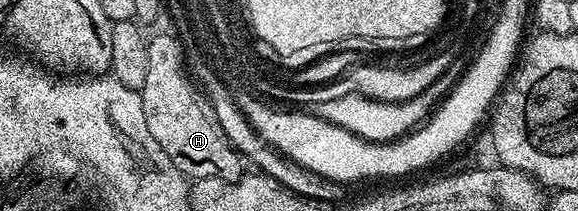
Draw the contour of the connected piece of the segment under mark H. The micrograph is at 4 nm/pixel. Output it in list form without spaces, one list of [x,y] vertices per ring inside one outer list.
[[[174,34],[151,35],[147,41],[147,58],[145,85],[141,92],[143,96],[143,120],[153,133],[153,141],[169,153],[169,161],[181,169],[181,173],[186,175],[188,180],[194,181],[205,177],[217,177],[232,183],[245,174],[245,159],[240,154],[238,148],[231,143],[231,139],[222,129],[221,121],[217,119],[217,113],[213,105],[201,90],[199,83],[191,76],[187,68],[187,61],[184,56],[183,45]]]

